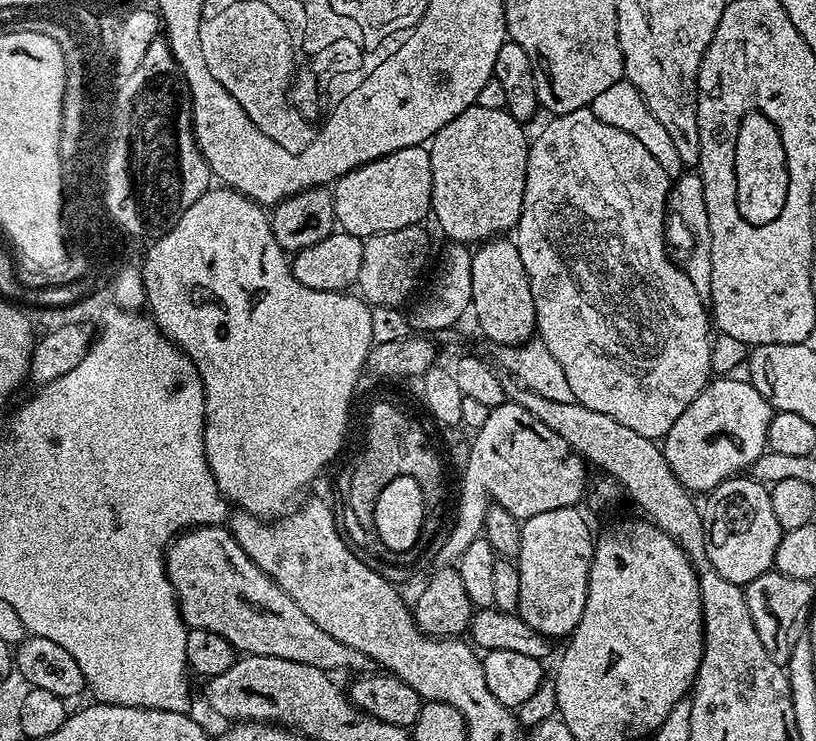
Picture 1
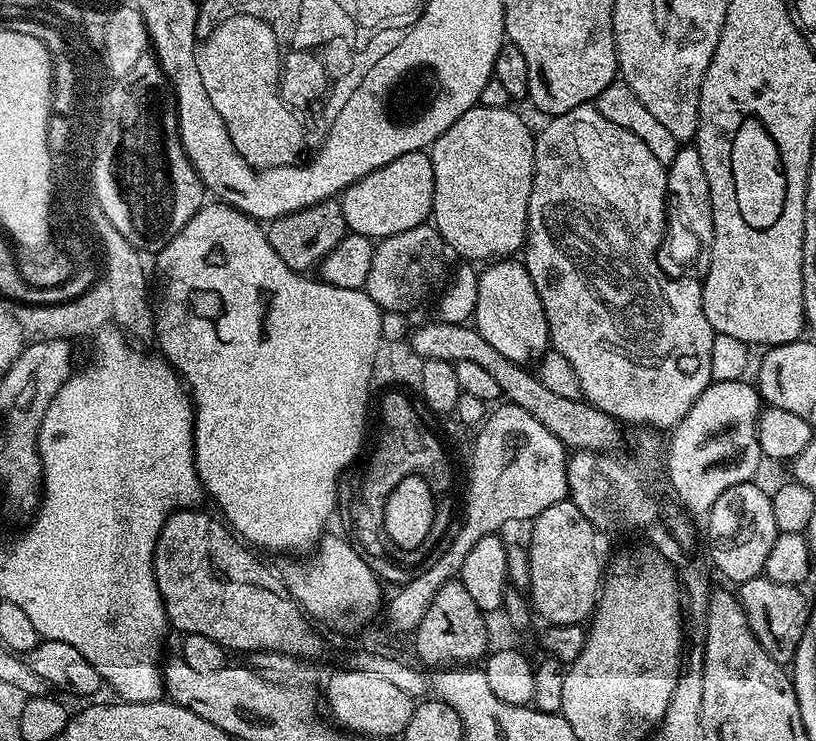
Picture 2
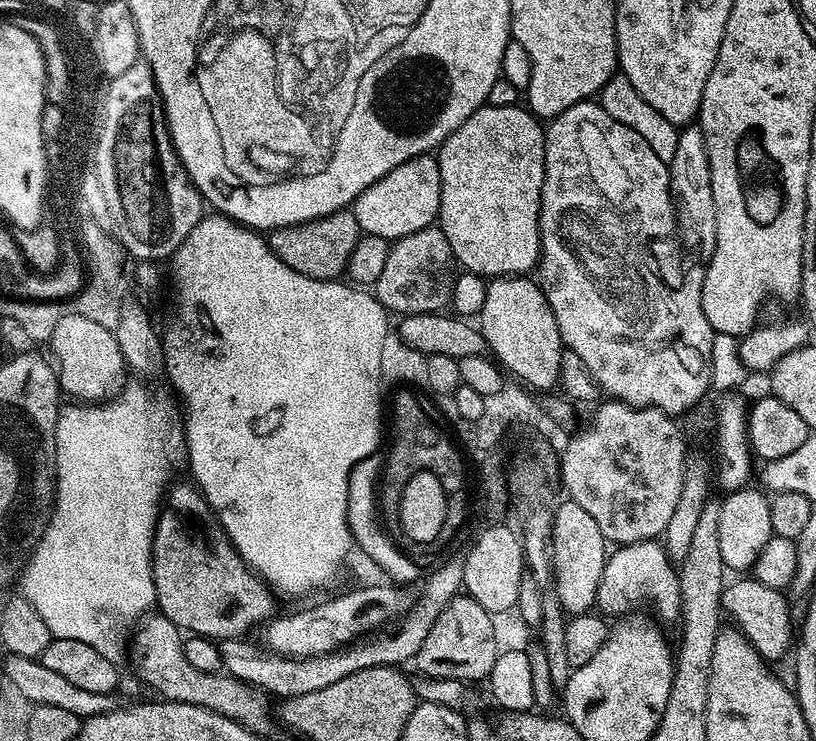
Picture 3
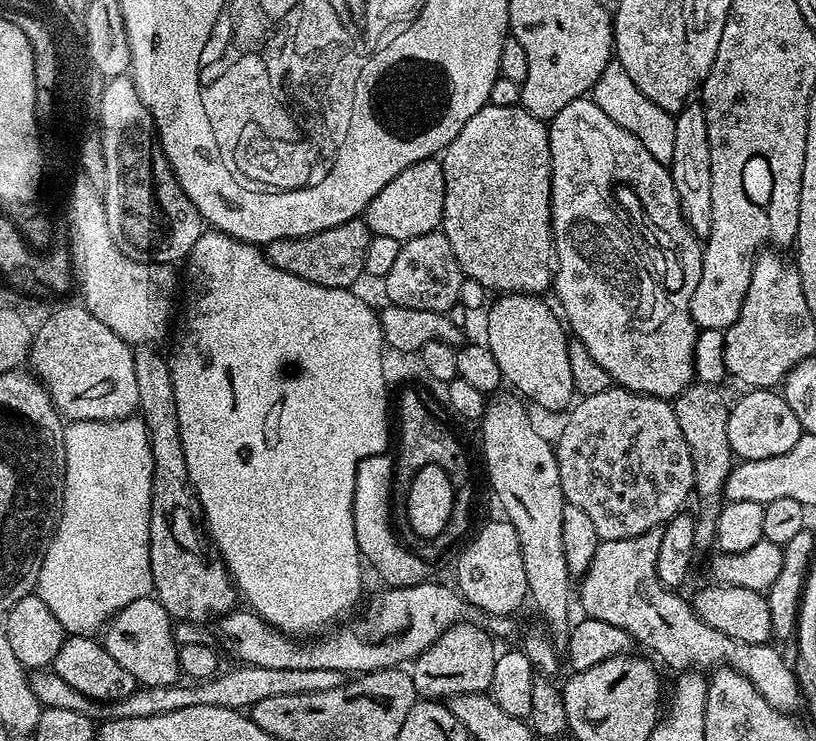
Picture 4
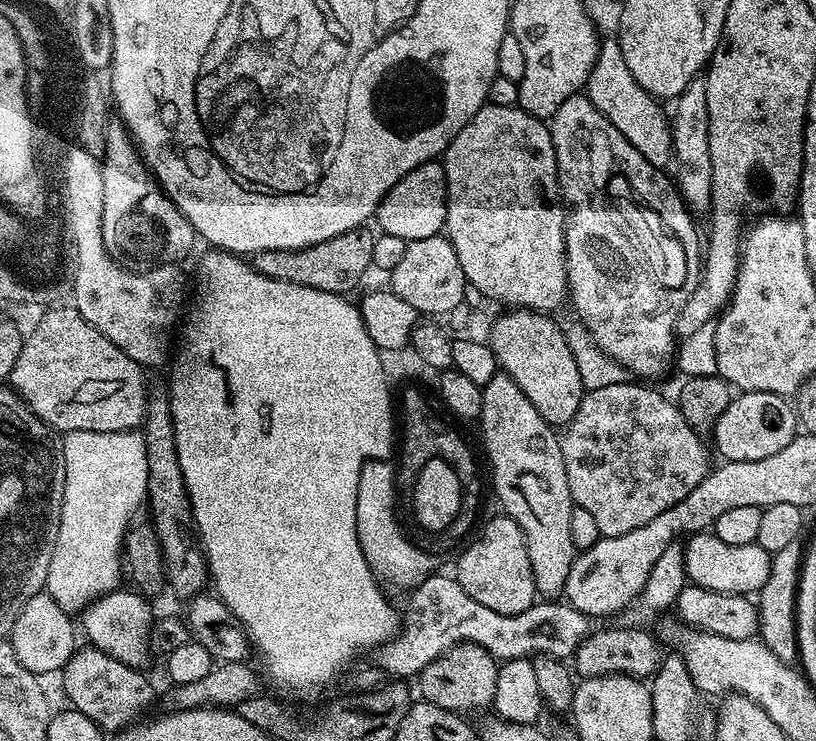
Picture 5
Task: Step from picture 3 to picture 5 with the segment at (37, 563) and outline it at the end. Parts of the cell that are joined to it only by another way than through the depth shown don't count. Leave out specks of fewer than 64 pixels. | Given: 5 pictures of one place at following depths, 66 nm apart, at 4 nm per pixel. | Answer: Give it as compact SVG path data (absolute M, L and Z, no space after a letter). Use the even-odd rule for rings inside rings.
M78 430L67 433L63 440L64 500L60 504L60 529L56 531L56 551L50 558L46 591L62 610L76 614L99 596L121 587L124 537L133 523L132 515L145 503L148 467L146 442L136 430Z

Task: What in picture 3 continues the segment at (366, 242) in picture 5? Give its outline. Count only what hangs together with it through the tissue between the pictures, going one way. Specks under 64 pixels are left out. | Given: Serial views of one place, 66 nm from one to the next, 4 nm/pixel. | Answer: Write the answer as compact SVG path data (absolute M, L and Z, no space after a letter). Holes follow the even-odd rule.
M350 210L335 212L305 224L278 228L267 237L268 245L286 266L319 280L340 280L348 271L348 264L361 238L358 218Z

